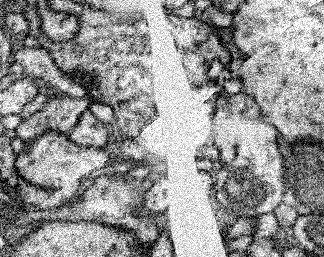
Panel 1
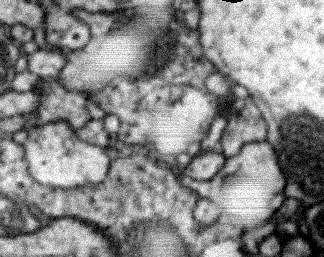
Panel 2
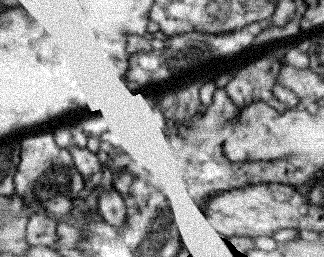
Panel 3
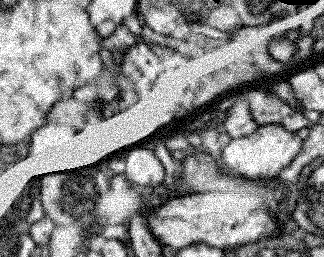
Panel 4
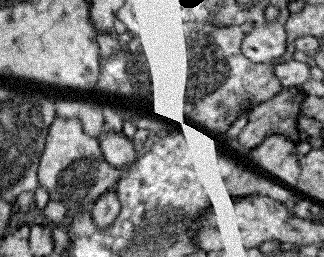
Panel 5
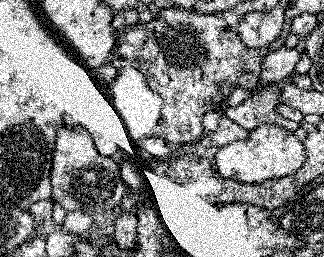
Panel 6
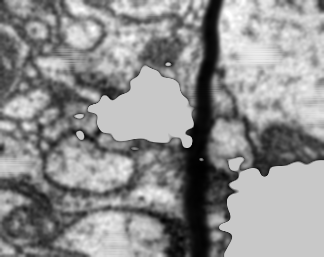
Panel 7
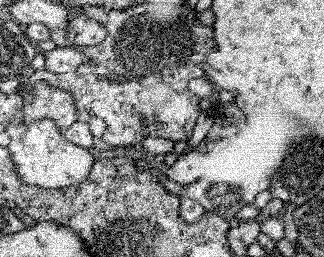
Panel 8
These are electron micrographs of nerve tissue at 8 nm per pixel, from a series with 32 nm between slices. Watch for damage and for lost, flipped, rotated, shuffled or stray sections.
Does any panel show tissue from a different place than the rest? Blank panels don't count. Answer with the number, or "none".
none

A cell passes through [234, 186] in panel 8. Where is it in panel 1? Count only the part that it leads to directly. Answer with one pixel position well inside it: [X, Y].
[253, 185]

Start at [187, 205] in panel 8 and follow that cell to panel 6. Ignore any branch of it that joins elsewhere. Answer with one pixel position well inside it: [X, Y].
[126, 226]

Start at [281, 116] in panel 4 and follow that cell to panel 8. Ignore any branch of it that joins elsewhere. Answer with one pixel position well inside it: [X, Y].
[41, 102]

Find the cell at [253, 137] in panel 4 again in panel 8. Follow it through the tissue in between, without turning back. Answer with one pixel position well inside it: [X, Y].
[42, 158]

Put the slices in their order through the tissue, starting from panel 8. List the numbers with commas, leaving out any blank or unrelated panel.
8, 2, 5, 3, 6, 7, 1, 4

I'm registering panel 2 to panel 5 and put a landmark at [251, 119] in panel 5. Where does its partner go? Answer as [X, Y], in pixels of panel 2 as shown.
[81, 106]

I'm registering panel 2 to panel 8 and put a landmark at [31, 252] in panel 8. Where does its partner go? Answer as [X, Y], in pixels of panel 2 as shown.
[47, 250]

